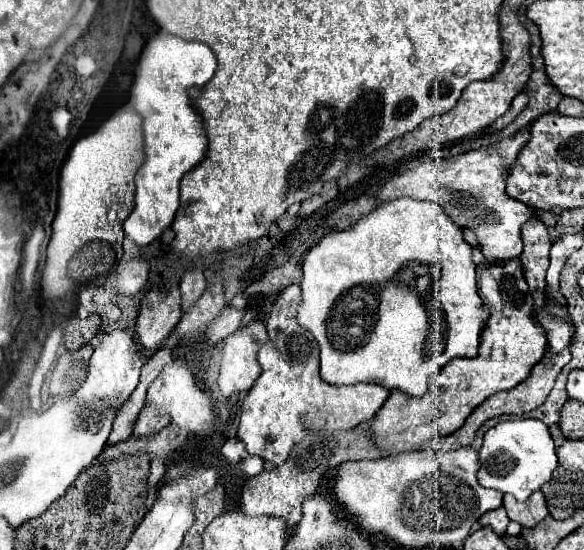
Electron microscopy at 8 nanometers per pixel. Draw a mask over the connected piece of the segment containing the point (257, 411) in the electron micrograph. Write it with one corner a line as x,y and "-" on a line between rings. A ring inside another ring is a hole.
286,287
266,321
268,341
258,351
262,373
242,403
238,437
252,455
258,455
274,465
282,465
290,449
306,435
318,431
354,429
362,421
370,421
388,399
388,389
380,385
350,385
334,387
324,383
318,373
318,345
306,329
296,323
296,307
300,303
300,287

